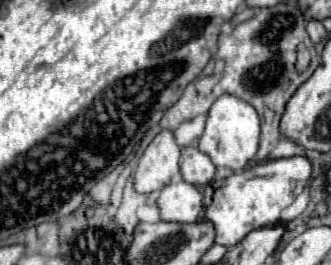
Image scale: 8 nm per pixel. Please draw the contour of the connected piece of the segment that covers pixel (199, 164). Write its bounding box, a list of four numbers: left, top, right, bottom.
[181,146,215,186]

